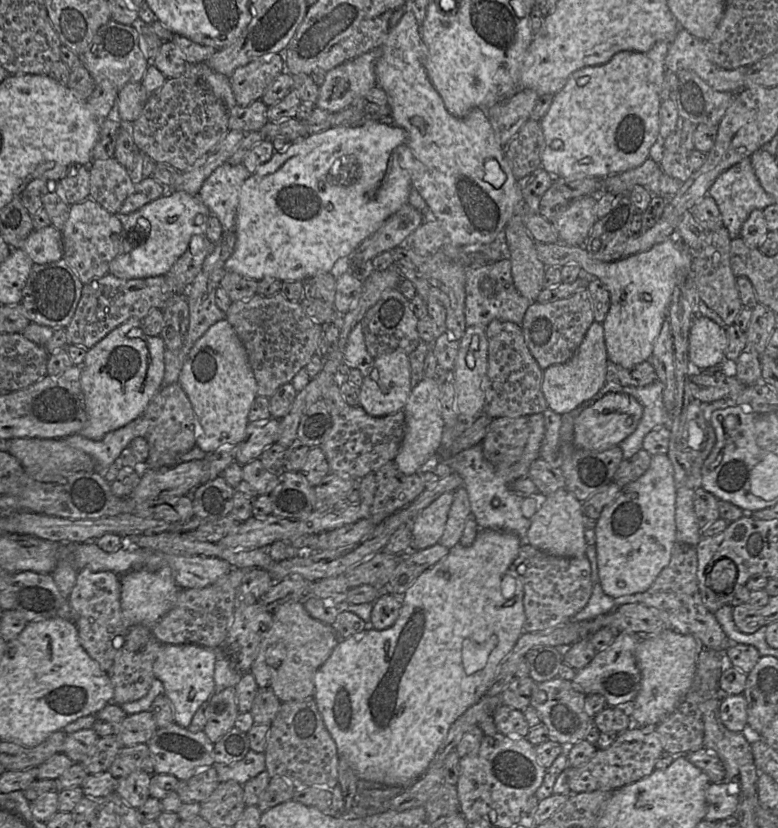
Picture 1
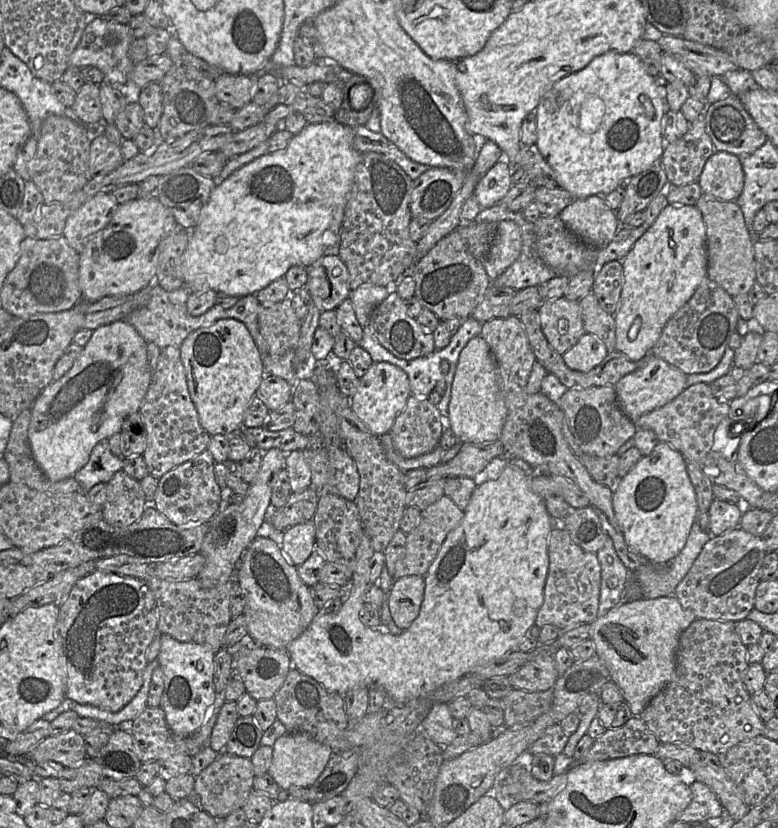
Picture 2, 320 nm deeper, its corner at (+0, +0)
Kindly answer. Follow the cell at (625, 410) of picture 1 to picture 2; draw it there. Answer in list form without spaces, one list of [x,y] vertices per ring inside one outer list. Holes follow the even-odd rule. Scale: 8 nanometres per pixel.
[[[648,354],[644,365],[624,376],[616,385],[617,401],[624,414],[636,423],[640,417],[665,406],[687,388],[687,376],[665,360]]]

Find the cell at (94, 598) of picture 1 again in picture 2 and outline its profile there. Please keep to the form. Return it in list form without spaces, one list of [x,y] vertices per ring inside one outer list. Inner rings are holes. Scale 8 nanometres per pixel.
[[[96,569],[80,578],[59,606],[58,631],[66,662],[66,697],[80,704],[119,711],[141,688],[143,672],[148,664],[146,651],[159,633],[153,593],[140,579]]]

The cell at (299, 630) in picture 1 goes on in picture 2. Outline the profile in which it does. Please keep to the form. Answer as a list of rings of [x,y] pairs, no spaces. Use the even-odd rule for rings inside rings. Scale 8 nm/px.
[[[257,535],[246,548],[236,570],[236,582],[240,585],[245,596],[245,606],[243,614],[245,615],[247,621],[248,637],[251,642],[256,643],[258,645],[268,646],[275,649],[286,649],[286,647],[291,641],[296,639],[307,629],[312,620],[318,615],[320,611],[320,609],[318,609],[317,606],[314,604],[309,587],[306,584],[304,584],[300,579],[297,572],[297,566],[295,566],[288,560],[288,558],[285,556],[278,544],[269,537],[262,537]]]

